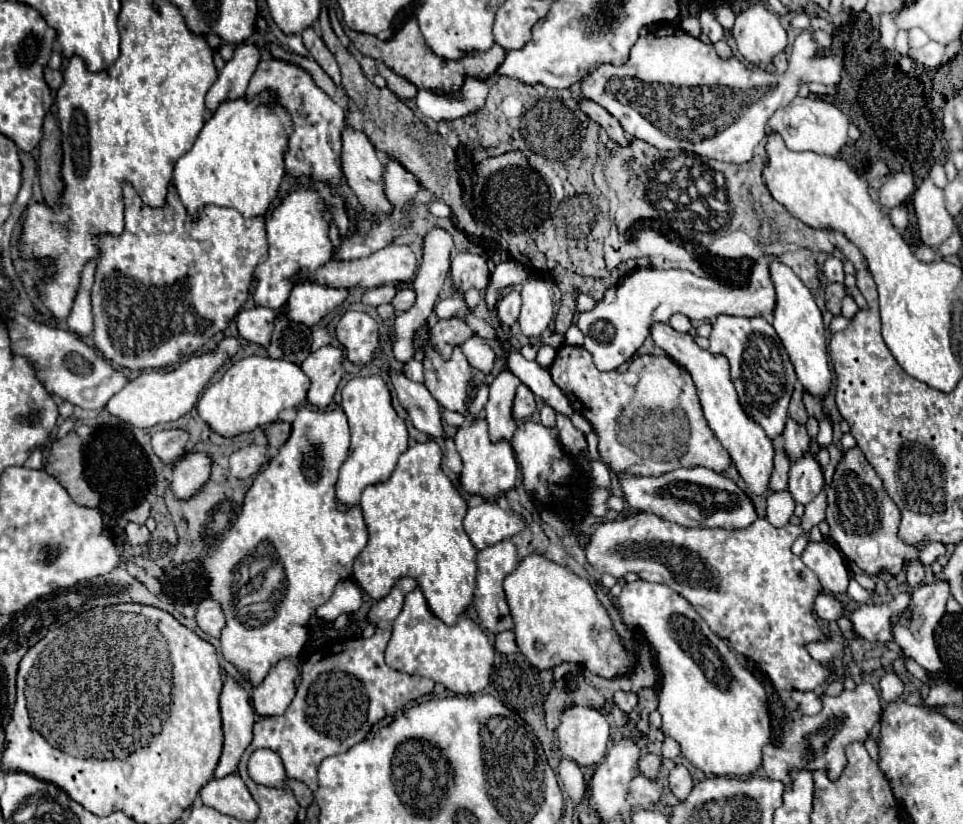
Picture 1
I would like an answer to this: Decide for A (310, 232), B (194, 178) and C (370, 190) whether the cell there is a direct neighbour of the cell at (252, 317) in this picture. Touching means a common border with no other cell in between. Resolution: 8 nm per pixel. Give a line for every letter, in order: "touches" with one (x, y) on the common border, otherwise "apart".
A: touches (268, 307)
B: apart
C: apart

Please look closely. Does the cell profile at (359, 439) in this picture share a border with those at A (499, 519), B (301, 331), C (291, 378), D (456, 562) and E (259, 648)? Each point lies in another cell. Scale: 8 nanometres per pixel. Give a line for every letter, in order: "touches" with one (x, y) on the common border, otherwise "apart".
A: apart
B: apart
C: apart
D: touches (387, 478)
E: touches (341, 465)

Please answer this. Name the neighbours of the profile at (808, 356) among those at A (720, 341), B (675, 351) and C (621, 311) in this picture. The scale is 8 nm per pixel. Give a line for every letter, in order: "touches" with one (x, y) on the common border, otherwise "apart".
A: touches (785, 351)
B: apart
C: touches (774, 285)

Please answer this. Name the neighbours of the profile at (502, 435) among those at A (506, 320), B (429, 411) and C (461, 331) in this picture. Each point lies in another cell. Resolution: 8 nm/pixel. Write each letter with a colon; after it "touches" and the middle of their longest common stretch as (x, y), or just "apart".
A: apart
B: apart
C: apart

